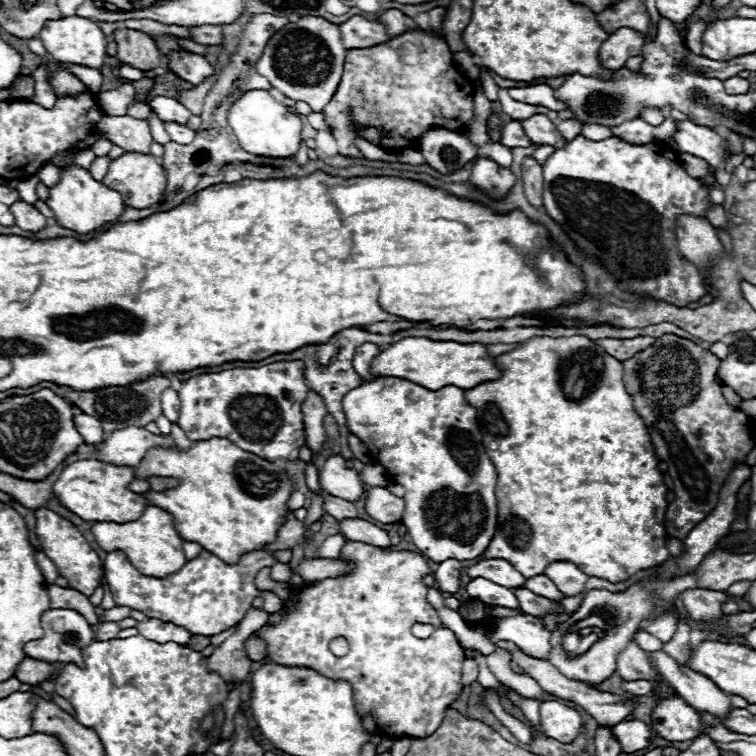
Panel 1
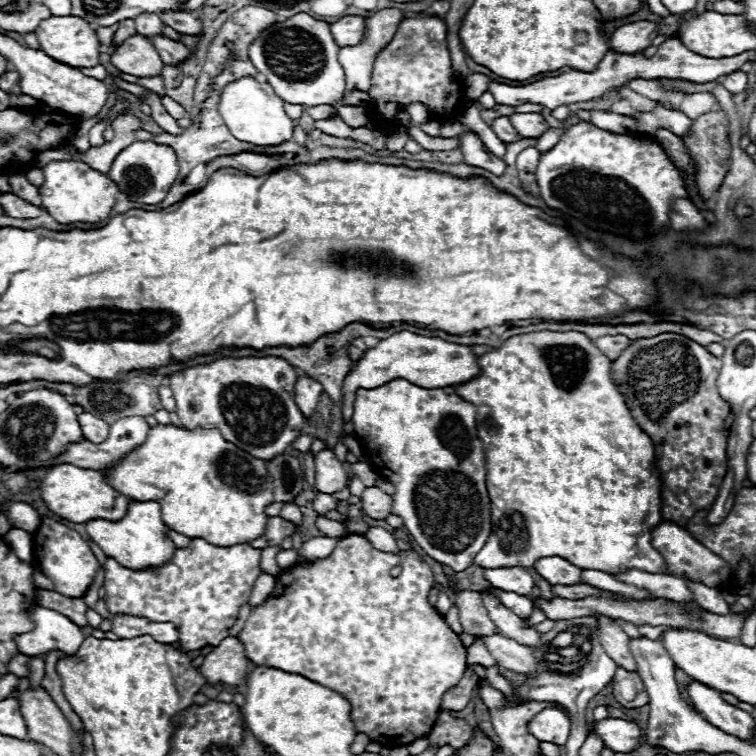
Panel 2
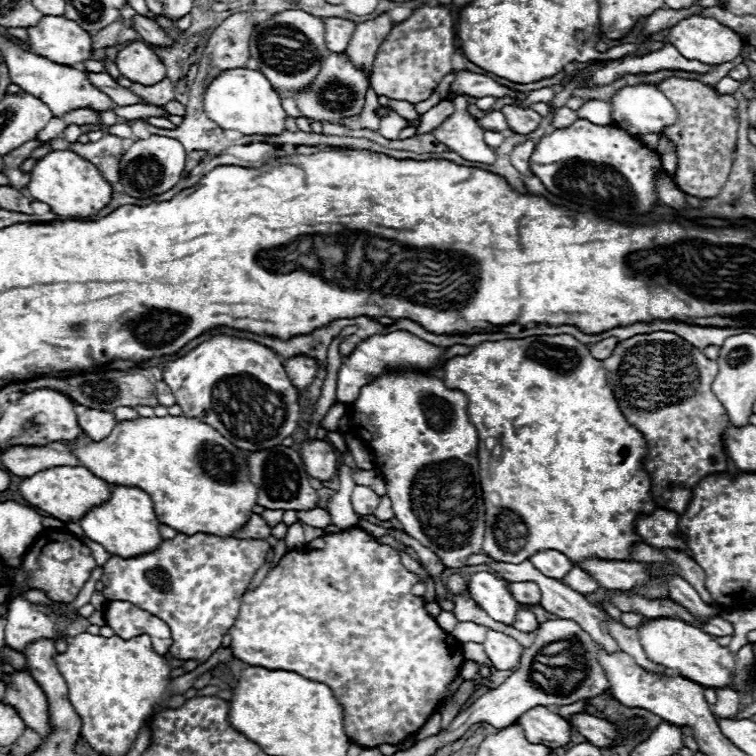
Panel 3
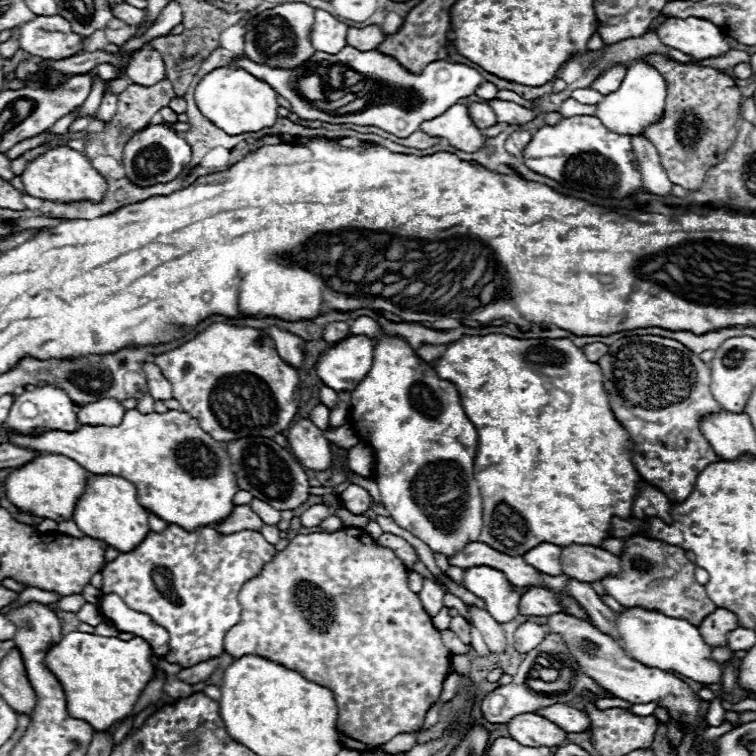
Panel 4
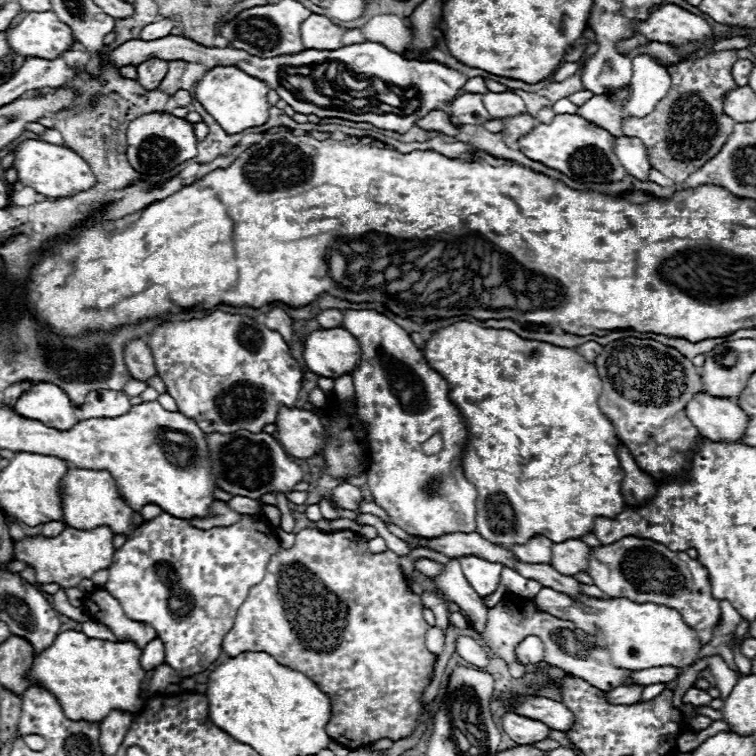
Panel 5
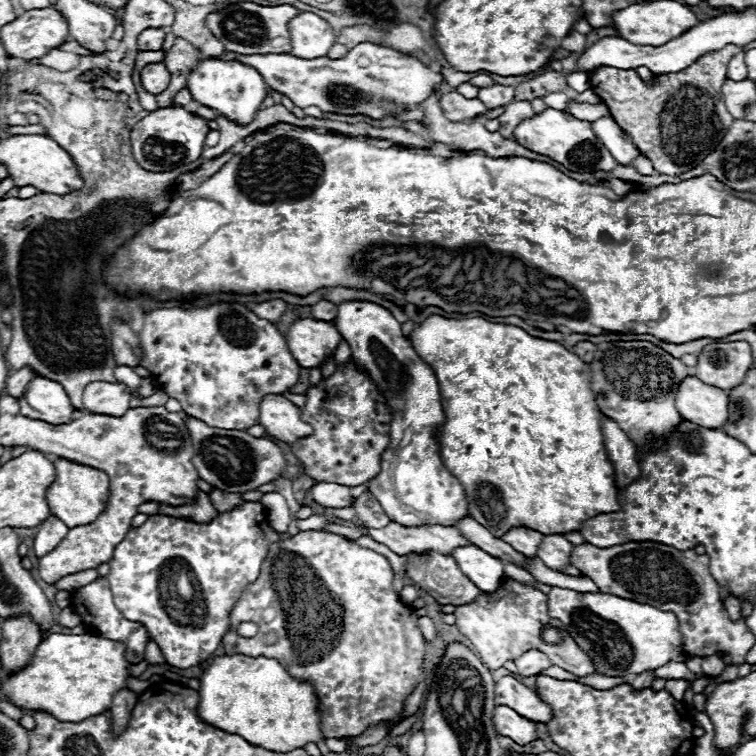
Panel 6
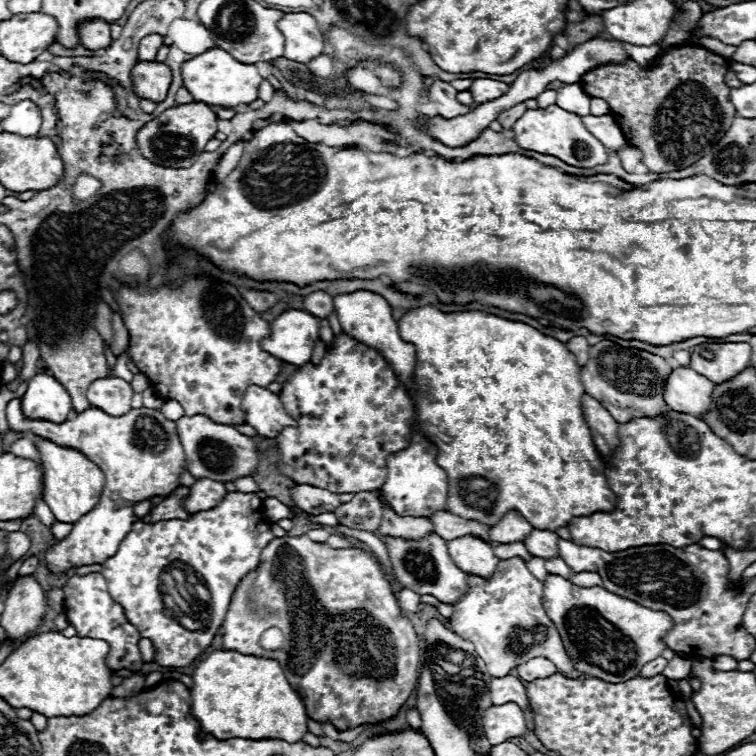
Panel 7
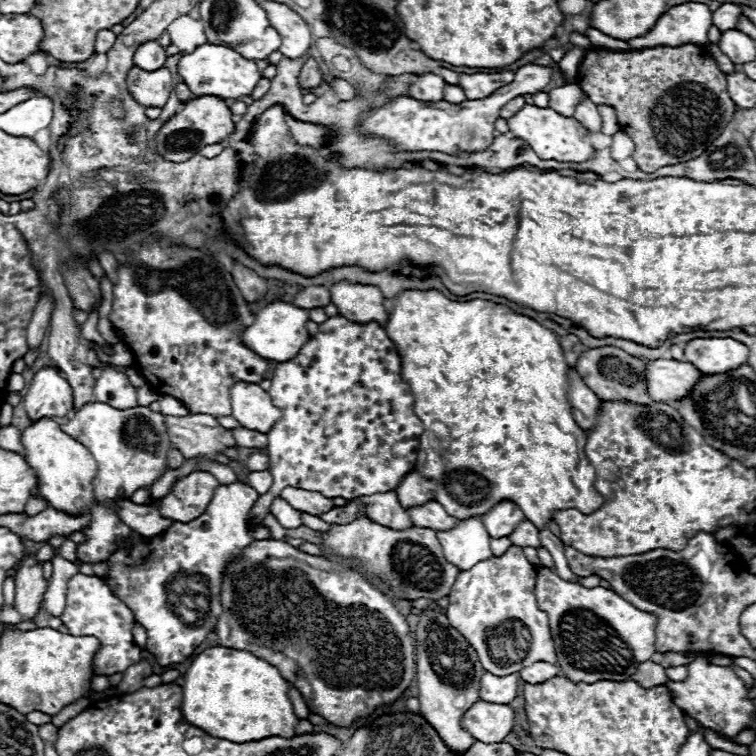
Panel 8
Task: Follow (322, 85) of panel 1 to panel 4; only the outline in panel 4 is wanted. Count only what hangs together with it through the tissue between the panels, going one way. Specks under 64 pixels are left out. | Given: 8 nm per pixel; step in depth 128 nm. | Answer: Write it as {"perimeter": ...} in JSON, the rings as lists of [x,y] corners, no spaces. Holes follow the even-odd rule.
{"perimeter":[[[302,2],[280,4],[276,8],[264,10],[258,16],[246,22],[246,56],[256,60],[258,64],[268,64],[270,68],[298,68],[306,64],[316,48],[312,48],[310,34],[312,34],[312,20],[314,8]]]}

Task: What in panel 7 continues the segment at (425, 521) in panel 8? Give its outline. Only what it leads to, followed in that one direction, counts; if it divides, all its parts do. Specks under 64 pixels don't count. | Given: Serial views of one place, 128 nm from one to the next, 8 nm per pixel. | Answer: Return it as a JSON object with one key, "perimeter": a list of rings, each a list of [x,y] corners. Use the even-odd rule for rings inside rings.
{"perimeter":[[[436,512],[430,516],[430,520],[434,524],[436,534],[444,540],[454,540],[456,536],[470,536],[472,534],[472,536],[480,536],[482,540],[488,540],[488,544],[496,546],[496,542],[490,540],[488,528],[482,522],[466,520],[456,514],[450,514],[450,512]]]}

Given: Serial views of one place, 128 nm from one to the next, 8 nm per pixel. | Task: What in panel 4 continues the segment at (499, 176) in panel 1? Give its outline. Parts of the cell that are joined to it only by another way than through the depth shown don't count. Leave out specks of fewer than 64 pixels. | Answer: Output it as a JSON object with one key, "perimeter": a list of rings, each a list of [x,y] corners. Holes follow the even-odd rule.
{"perimeter":[[[454,104],[444,114],[426,120],[420,124],[420,130],[434,138],[446,138],[450,146],[462,152],[478,152],[484,146],[484,136],[474,126],[464,104]]]}

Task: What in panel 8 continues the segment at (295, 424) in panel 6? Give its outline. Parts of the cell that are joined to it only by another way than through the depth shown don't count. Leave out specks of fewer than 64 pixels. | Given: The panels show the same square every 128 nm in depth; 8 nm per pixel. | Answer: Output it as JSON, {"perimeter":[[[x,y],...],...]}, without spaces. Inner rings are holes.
{"perimeter":[[[236,382],[232,388],[232,416],[250,430],[266,434],[278,420],[282,420],[280,408],[272,404],[272,398],[258,384]]]}

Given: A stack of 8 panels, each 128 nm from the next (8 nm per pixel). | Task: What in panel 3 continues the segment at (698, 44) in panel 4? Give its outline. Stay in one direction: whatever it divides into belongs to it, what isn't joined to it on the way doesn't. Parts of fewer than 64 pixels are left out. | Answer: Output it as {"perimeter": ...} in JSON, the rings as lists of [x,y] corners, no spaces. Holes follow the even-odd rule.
{"perimeter":[[[692,14],[680,20],[676,26],[672,26],[668,34],[668,42],[672,42],[682,56],[688,56],[688,60],[700,60],[704,64],[732,62],[736,56],[740,56],[740,50],[746,46],[742,38],[736,32],[732,32],[728,26],[720,24],[712,16],[700,16],[700,14]]]}

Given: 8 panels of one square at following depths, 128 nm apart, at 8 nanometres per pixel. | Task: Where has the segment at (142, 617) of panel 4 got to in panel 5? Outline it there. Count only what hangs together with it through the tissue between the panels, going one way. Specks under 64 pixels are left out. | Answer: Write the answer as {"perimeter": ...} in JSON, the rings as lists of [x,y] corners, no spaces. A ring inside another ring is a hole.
{"perimeter":[[[104,588],[90,592],[82,604],[92,620],[106,624],[120,640],[132,640],[136,646],[144,648],[150,640],[158,638],[156,630],[150,624],[130,620],[124,614],[120,602]]]}

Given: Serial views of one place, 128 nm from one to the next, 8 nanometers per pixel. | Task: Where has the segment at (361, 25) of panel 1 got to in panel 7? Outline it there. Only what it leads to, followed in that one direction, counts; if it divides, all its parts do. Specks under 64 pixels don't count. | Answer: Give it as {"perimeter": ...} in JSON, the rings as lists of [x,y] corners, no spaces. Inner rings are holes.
{"perimeter":[[[290,12],[278,22],[278,28],[286,38],[284,58],[308,64],[324,52],[324,32],[312,14]]]}

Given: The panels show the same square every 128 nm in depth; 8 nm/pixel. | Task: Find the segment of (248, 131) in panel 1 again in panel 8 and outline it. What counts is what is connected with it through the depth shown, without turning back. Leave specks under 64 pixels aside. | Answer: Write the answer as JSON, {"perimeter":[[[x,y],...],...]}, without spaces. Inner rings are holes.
{"perimeter":[[[202,44],[194,52],[184,54],[178,62],[178,74],[194,96],[216,96],[222,100],[240,100],[242,96],[250,96],[254,86],[262,78],[256,62],[242,58],[228,46],[214,44]]]}

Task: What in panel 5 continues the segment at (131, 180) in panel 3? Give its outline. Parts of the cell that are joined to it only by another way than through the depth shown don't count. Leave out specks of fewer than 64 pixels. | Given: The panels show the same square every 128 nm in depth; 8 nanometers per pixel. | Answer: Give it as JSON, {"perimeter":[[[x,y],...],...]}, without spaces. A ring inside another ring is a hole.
{"perimeter":[[[154,112],[148,116],[136,118],[128,126],[126,156],[130,166],[144,176],[154,176],[154,174],[160,174],[162,170],[172,170],[178,164],[192,160],[196,154],[198,154],[196,136],[194,136],[192,124],[186,122],[184,118],[176,118],[166,112]]]}

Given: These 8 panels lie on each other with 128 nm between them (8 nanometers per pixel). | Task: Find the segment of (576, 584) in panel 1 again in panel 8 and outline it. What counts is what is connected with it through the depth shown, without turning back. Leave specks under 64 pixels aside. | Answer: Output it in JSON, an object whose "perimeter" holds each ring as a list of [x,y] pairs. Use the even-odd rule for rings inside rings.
{"perimeter":[[[500,502],[494,510],[482,516],[482,524],[492,538],[510,536],[520,522],[524,522],[524,512],[514,502]]]}

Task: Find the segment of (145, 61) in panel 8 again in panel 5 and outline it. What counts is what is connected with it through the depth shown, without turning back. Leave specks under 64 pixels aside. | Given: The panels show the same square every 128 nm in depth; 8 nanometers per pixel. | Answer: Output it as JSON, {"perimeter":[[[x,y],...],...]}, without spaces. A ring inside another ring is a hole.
{"perimeter":[[[160,18],[148,26],[142,28],[140,32],[140,40],[156,40],[156,38],[164,38],[170,34],[170,30],[176,26],[176,20],[172,18]]]}

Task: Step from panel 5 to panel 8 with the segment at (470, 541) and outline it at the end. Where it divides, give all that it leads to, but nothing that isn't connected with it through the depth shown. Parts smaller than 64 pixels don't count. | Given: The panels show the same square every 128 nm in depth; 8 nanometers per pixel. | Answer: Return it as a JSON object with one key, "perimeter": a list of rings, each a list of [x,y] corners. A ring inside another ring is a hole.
{"perimeter":[[[378,492],[372,496],[362,496],[362,500],[368,506],[370,518],[378,524],[384,524],[386,528],[412,528],[412,520],[398,504],[398,498],[394,492]]]}

